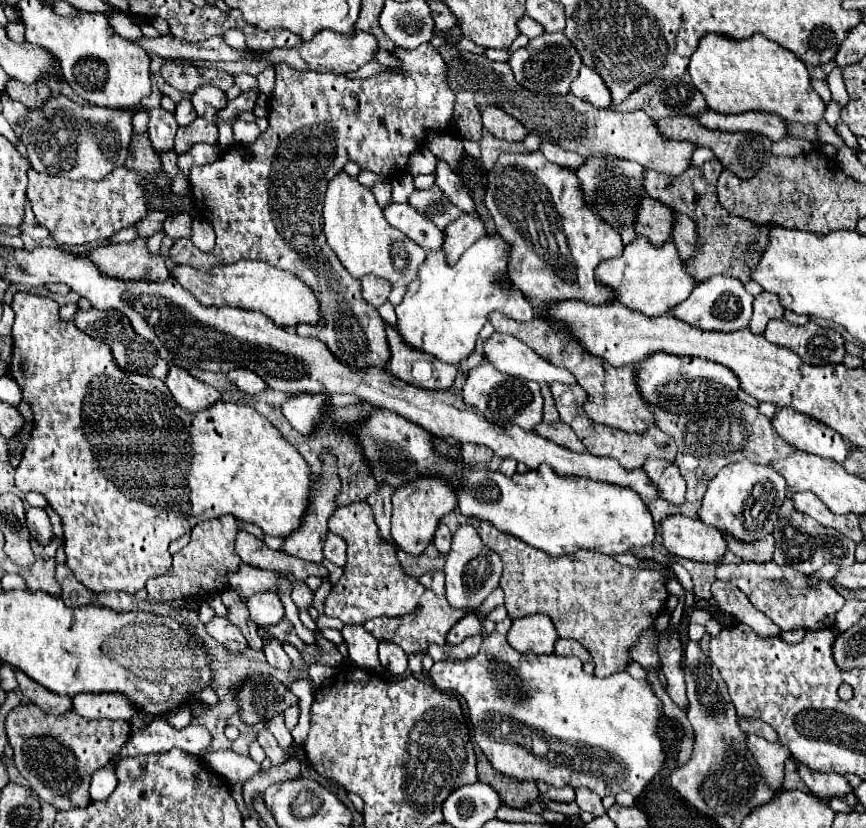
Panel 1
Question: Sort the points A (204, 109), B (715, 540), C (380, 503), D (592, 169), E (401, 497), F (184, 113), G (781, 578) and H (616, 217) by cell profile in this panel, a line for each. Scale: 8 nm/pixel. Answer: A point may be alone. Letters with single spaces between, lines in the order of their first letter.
A
B
C
D H
E
F
G

